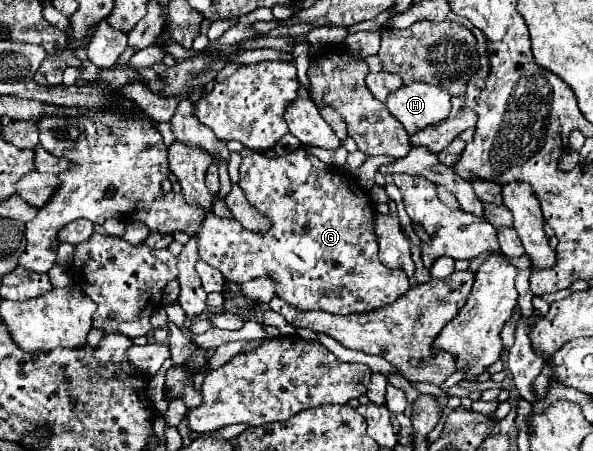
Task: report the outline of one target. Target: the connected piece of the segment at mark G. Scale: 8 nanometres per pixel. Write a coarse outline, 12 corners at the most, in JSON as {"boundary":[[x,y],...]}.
{"boundary":[[243,149],[267,235],[213,213],[199,257],[227,281],[335,315],[409,291],[377,257],[375,207],[305,149]]}

